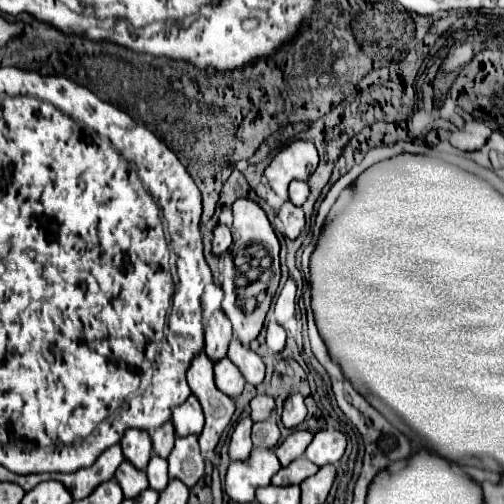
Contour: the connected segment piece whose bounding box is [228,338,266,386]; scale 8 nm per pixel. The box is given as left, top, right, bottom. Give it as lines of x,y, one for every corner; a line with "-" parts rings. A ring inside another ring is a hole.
236,338
230,340
230,348
228,348
228,360
232,360
232,364
236,364
236,368
240,368
244,380
252,386
258,386
264,380
264,362
262,358
252,352
250,348
242,346

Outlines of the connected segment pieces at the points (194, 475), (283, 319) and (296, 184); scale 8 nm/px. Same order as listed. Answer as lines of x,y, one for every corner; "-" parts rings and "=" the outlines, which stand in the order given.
198,436
176,438
176,446
168,456
168,476
178,478
192,488
204,474
204,458
198,448
=
288,280
286,286
282,288
278,300
276,300
276,322
280,326
286,326
290,318
294,318
294,306
296,306
296,284
294,280
=
294,180
294,182
288,186
288,198
290,198
290,202
296,204
296,206
302,206
302,204
306,202
308,192
310,192
308,184
306,184
306,182
300,182
300,180

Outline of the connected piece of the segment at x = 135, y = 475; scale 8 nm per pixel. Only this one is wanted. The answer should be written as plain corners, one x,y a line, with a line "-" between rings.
122,462
120,468
116,470
116,476
114,478
120,484
124,498
136,498
142,490
148,488
146,474
142,470
132,468
130,462

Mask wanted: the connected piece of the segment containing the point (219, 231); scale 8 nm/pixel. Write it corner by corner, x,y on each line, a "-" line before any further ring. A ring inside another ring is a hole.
216,226
214,228
214,238
212,238
212,252
218,256
218,254
224,254
230,246
232,246
230,230
226,226

